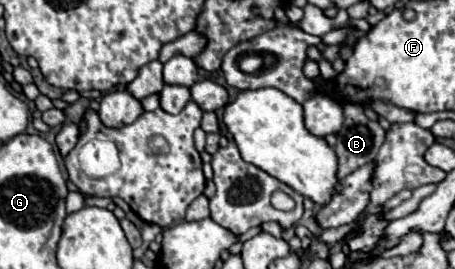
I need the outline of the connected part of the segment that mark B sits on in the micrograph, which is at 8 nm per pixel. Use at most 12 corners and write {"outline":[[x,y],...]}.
{"outline":[[344,105],[336,133],[338,173],[346,175],[378,155],[386,131]]}

